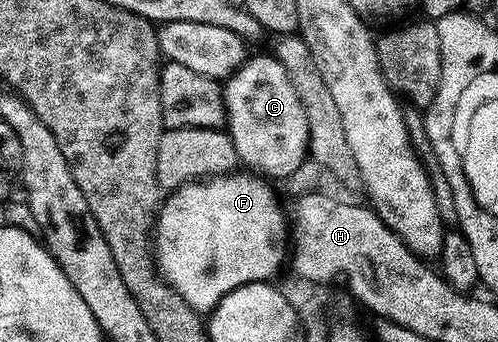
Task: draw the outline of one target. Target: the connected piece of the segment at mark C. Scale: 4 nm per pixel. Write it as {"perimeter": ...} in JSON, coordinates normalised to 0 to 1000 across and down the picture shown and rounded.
{"perimeter":[[[546,155],[516,158],[494,167],[492,181],[470,216],[462,216],[448,251],[452,281],[452,339],[456,389],[466,404],[476,436],[478,465],[492,474],[506,500],[528,515],[572,520],[588,509],[620,450],[620,351],[616,327],[604,301],[600,269],[576,199]]]}

